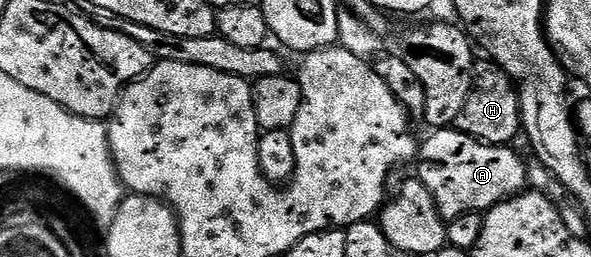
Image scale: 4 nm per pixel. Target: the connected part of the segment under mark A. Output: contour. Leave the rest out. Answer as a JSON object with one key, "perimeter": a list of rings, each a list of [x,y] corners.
{"perimeter":[[[435,129],[430,134],[417,151],[417,177],[433,195],[444,221],[474,211],[486,213],[502,199],[512,199],[528,186],[527,163],[510,146],[481,143],[454,129]]]}

